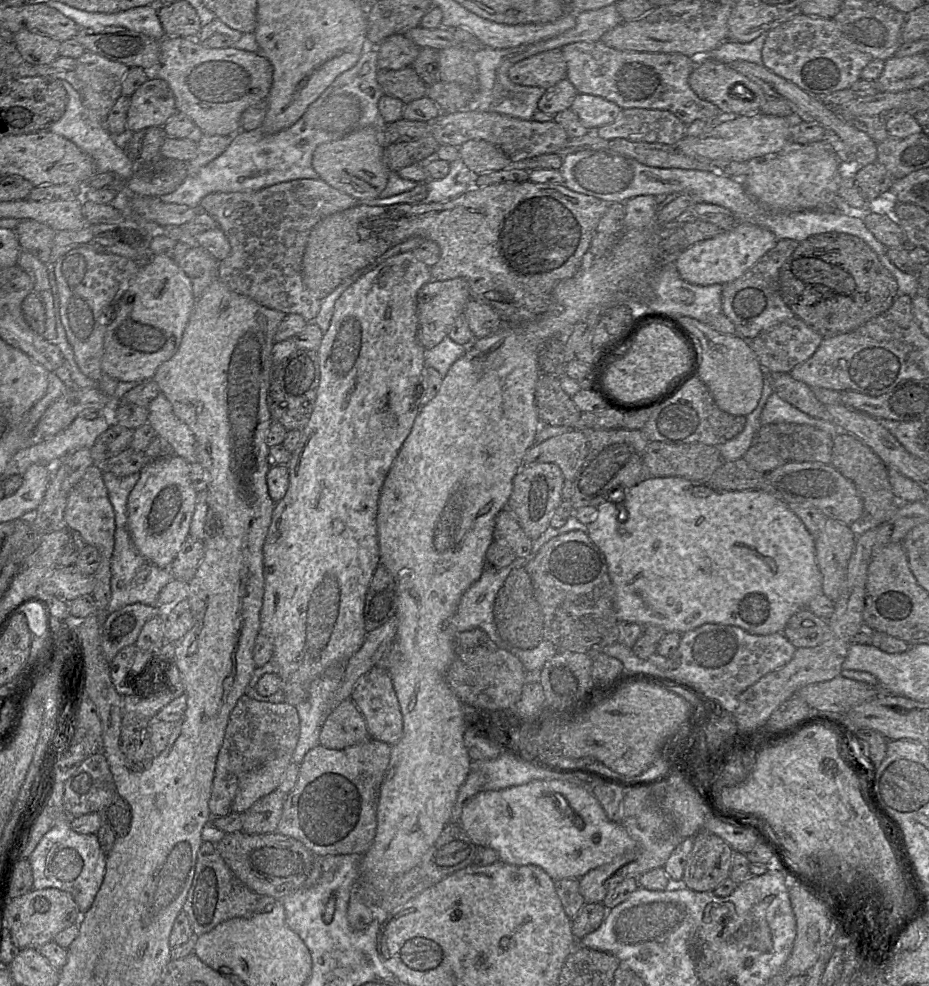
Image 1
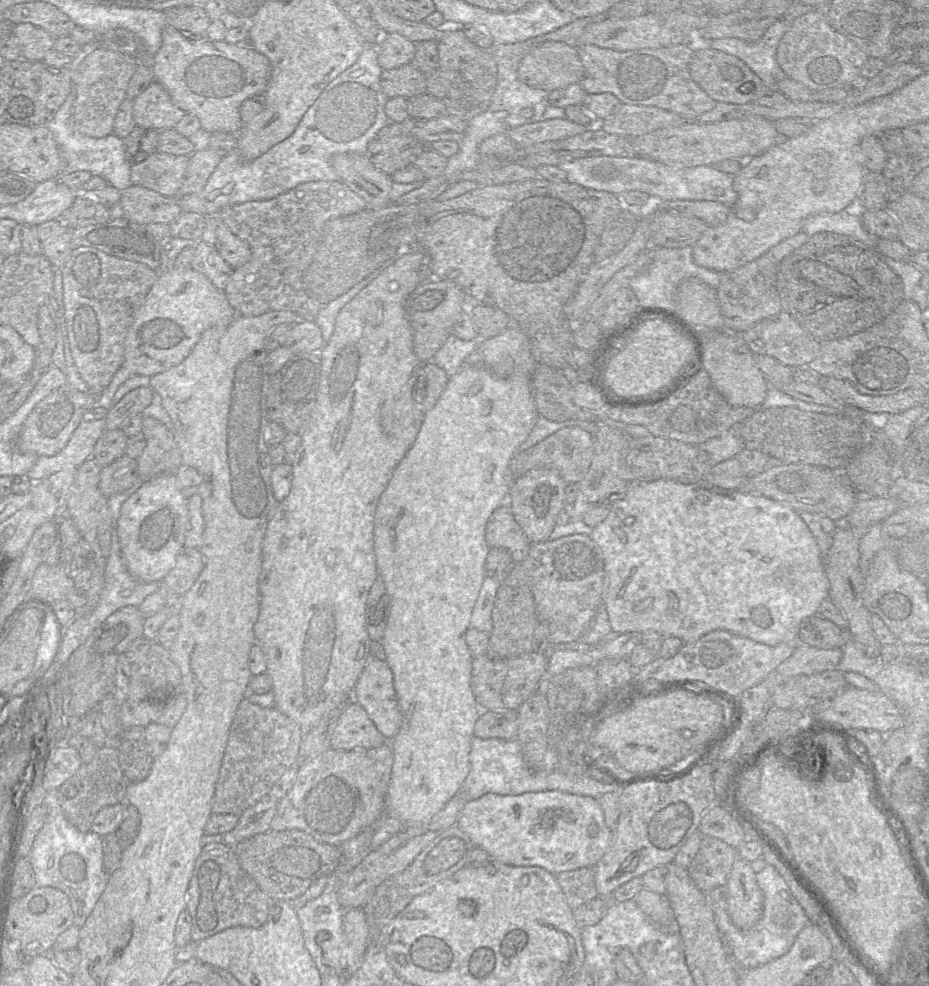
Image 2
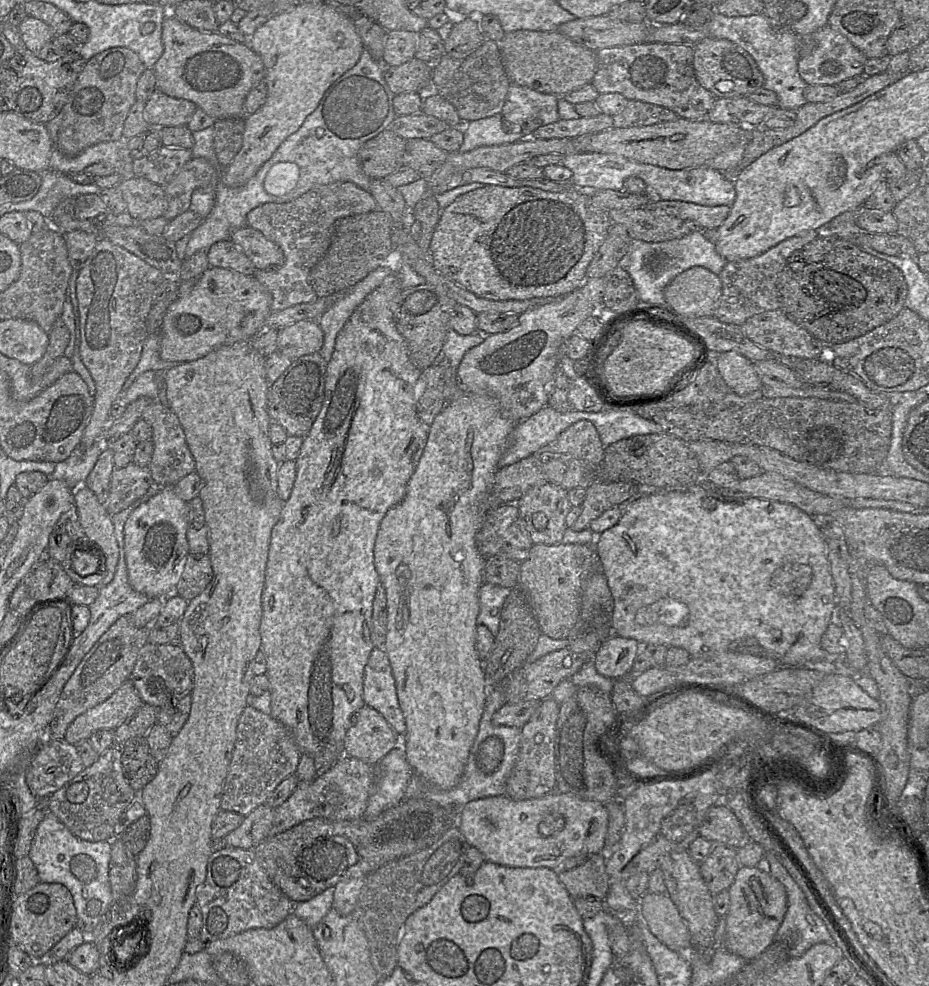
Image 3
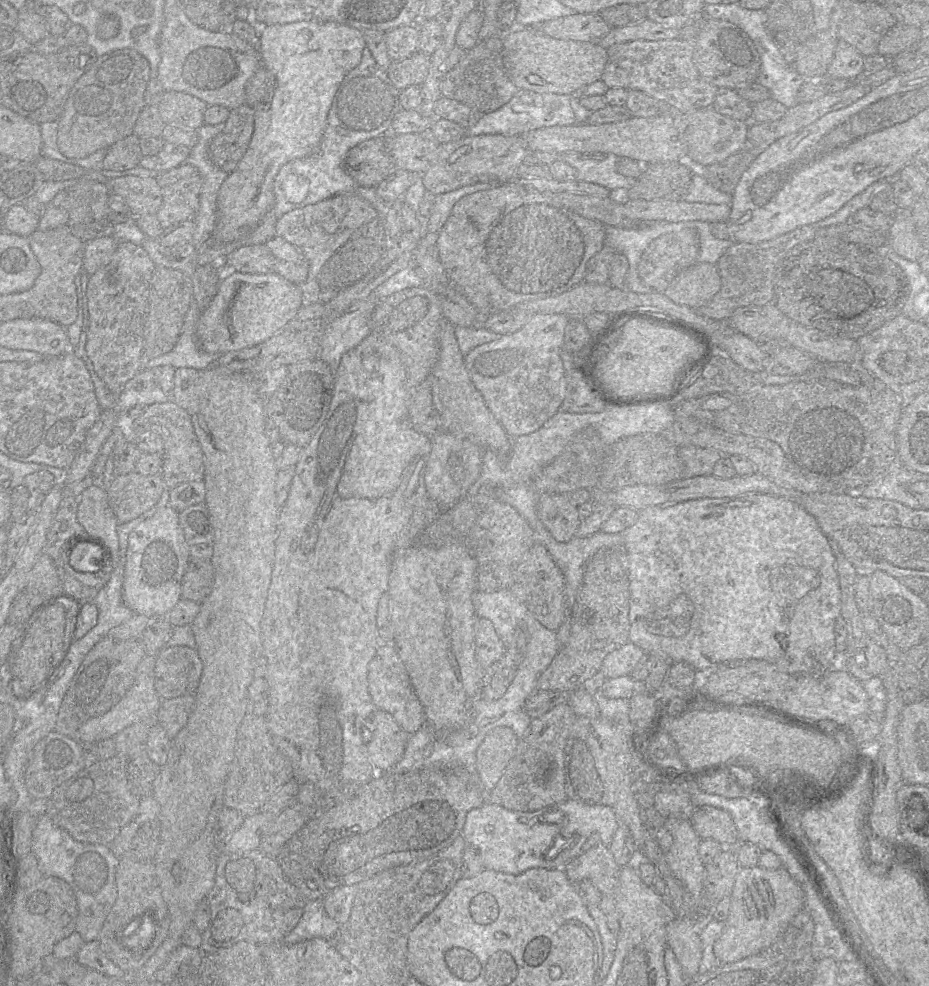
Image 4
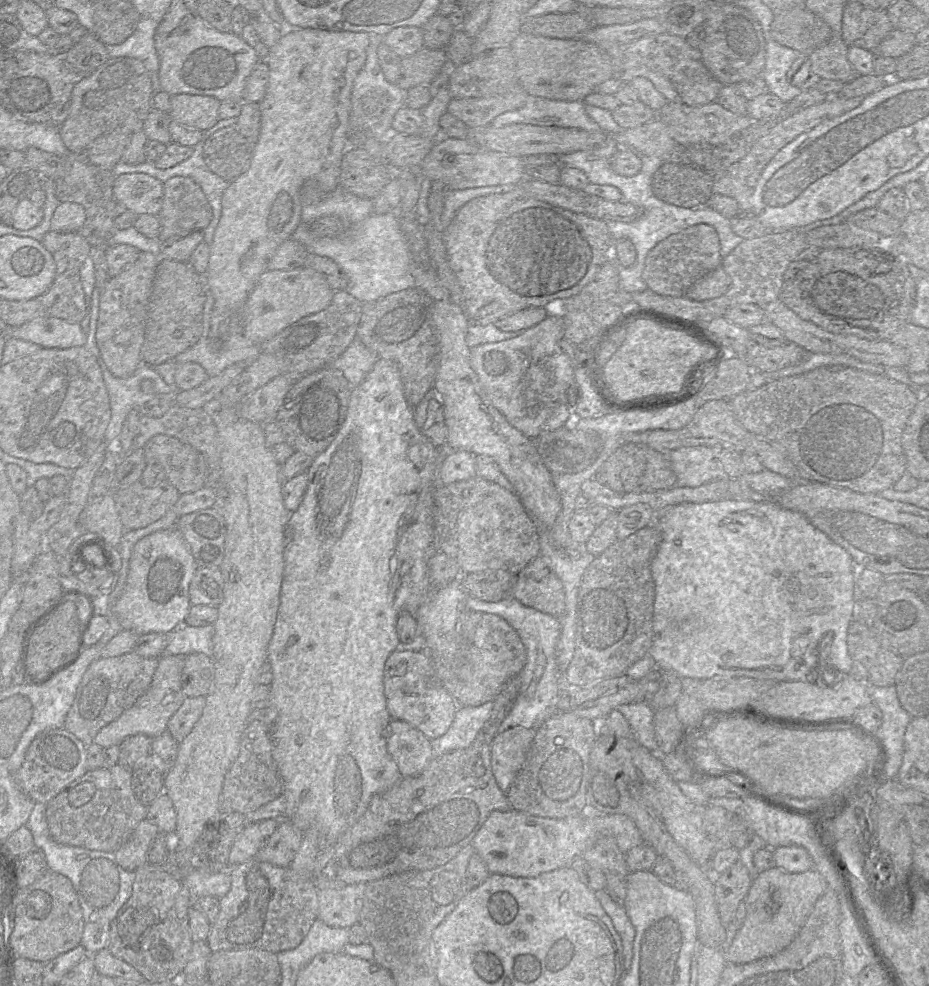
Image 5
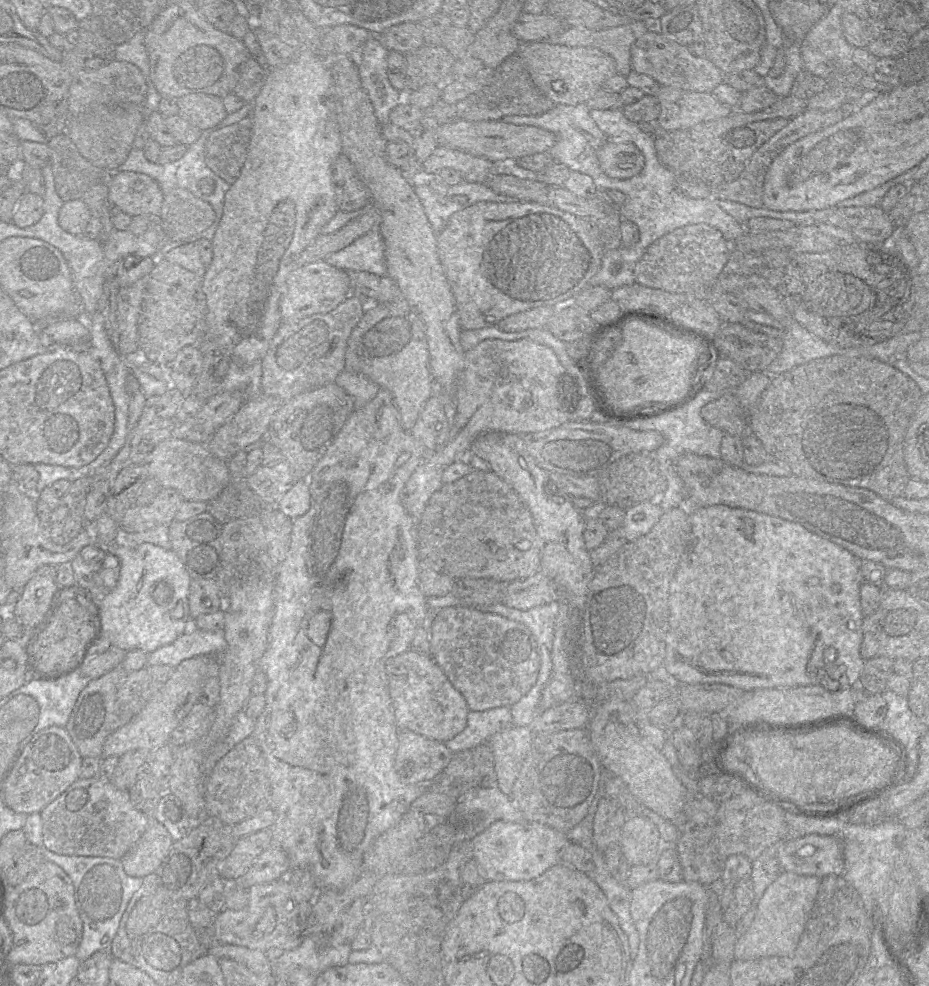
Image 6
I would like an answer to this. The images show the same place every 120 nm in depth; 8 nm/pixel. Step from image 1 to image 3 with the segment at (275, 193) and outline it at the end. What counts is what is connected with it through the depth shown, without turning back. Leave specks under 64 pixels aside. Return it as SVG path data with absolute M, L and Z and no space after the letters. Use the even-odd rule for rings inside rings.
M334 182L317 185L298 198L284 203L265 203L253 208L246 216L246 226L260 231L268 240L277 244L284 253L285 261L277 269L256 270L253 276L271 293L272 311L280 311L301 303L312 303L318 299L308 282L311 269L327 252L337 220L353 215L364 214L377 210L378 206L370 194L352 182Z

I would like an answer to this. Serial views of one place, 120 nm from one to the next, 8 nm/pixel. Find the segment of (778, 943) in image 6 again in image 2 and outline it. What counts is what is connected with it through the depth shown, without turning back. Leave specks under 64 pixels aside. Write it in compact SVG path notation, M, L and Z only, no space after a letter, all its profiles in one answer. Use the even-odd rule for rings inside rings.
M737 857L727 882L726 910L731 922L741 930L752 928L763 913L764 895L750 865Z

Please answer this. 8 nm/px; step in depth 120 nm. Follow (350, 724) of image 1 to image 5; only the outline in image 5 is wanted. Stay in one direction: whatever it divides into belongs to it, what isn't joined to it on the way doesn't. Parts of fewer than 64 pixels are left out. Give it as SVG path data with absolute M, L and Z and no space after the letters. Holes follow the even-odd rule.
M392 719L389 724L387 750L402 777L420 774L434 758L431 740L409 723Z

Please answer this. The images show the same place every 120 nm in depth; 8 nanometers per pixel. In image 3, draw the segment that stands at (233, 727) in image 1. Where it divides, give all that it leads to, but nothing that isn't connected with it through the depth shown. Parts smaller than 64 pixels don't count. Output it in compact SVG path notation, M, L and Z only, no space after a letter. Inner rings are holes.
M247 705L241 714L229 770L224 782L221 810L247 816L266 803L270 794L288 776L295 774L301 751L289 731L271 715Z

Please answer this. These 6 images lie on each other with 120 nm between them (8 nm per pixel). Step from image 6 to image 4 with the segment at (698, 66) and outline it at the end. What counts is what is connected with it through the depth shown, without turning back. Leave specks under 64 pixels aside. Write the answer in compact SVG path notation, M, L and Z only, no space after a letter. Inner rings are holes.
M682 38L670 40L635 40L619 43L607 50L607 63L601 80L611 88L639 90L668 103L679 114L690 113L713 105L719 92L705 81L694 62L694 43Z

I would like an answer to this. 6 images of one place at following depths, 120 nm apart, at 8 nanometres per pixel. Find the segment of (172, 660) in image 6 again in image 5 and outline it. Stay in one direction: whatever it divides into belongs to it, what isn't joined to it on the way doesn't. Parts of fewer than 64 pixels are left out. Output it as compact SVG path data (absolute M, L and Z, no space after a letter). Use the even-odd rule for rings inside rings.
M180 625L166 635L166 647L162 655L189 655L203 653L211 658L213 625L191 627Z

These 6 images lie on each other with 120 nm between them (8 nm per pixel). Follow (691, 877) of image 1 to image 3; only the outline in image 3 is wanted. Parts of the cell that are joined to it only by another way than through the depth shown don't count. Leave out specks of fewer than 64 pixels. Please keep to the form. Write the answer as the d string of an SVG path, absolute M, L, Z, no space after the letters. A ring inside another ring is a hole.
M713 843L709 855L699 863L701 876L713 896L730 888L740 867L737 849L722 843Z

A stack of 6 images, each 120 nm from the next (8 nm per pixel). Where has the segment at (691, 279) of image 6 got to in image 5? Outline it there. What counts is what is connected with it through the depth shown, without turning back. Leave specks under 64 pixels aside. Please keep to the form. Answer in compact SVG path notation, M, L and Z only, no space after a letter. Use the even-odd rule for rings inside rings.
M704 223L689 226L658 242L647 254L642 279L647 288L664 296L679 297L702 276L721 265L720 241L716 230Z

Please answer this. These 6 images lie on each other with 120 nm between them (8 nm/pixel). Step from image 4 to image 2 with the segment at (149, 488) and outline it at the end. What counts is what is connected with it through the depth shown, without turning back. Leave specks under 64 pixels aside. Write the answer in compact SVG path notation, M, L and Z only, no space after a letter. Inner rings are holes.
M124 454L102 467L99 489L106 498L129 489L139 477L137 460Z

